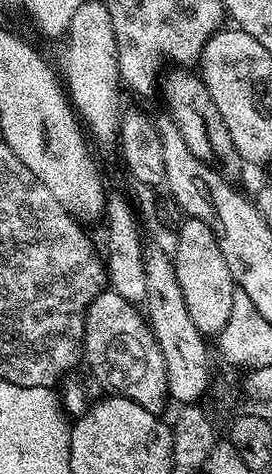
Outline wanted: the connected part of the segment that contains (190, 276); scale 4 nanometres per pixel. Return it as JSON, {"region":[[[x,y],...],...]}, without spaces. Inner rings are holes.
{"region":[[[185,216],[183,220],[175,230],[174,275],[178,275],[178,287],[182,287],[182,299],[186,301],[186,311],[190,311],[190,319],[194,319],[194,327],[198,327],[205,338],[212,339],[226,327],[238,286],[230,275],[230,267],[226,267],[226,258],[218,247],[214,231],[197,217]]]}

